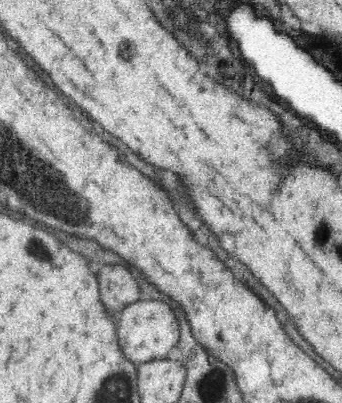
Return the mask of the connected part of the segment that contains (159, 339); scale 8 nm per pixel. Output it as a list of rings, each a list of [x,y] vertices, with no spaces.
[[[139,299],[116,314],[116,334],[122,354],[136,365],[165,356],[179,341],[179,324],[171,307],[159,300]]]

